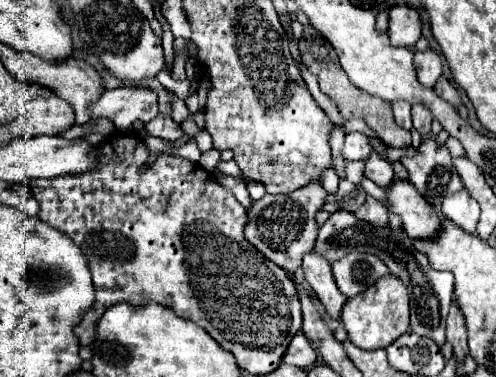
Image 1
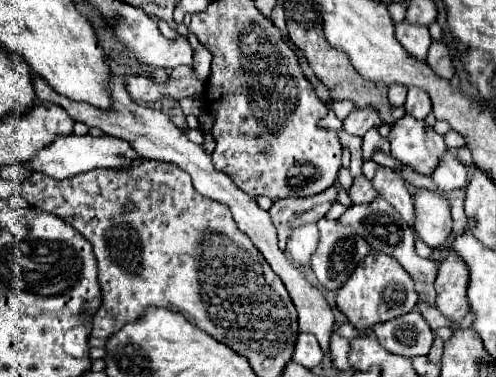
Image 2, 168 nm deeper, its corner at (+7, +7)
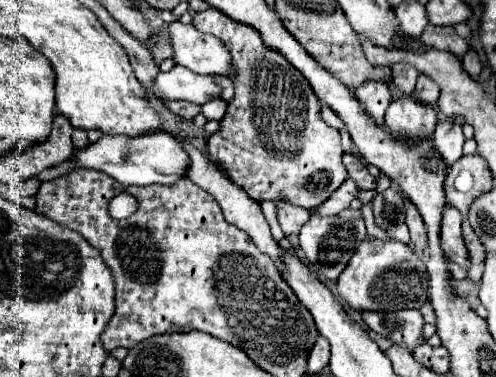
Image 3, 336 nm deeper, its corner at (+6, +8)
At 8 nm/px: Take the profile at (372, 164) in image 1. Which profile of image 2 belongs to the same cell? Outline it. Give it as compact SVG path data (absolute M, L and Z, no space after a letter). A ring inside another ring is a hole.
M377 165L371 183L373 189L379 193L379 197L383 197L389 205L393 205L401 213L401 217L405 217L407 225L413 225L413 201L403 179L393 169Z

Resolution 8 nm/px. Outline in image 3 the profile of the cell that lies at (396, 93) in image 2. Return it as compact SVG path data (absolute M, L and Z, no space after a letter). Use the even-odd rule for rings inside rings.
M394 64L392 66L392 82L398 86L398 90L406 96L410 96L414 92L416 86L416 78L418 78L418 70L410 64Z

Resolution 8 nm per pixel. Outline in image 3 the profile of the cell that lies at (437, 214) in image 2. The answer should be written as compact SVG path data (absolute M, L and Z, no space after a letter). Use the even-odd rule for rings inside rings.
M446 206L442 218L442 246L452 262L460 264L462 268L468 268L470 256L462 238L462 216L454 206Z

